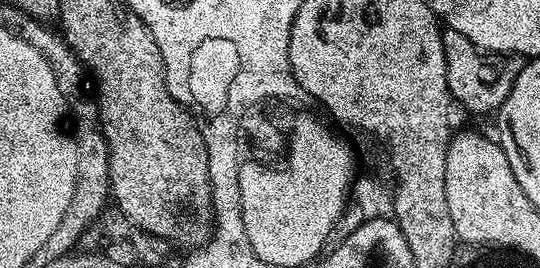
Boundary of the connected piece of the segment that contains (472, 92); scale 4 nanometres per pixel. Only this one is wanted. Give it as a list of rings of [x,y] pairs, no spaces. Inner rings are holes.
[[[450,29],[443,31],[443,48],[447,58],[447,84],[452,100],[475,115],[498,112],[505,97],[509,97],[509,89],[513,89],[513,81],[517,81],[517,73],[521,66],[520,56],[483,51],[477,45],[473,45],[469,37]]]

